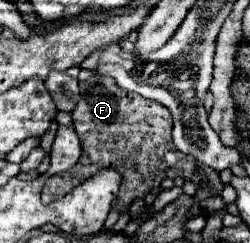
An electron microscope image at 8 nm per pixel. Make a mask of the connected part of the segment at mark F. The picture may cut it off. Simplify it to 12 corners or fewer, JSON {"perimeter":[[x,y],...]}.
{"perimeter":[[111,77],[79,83],[79,175],[49,177],[57,201],[115,167],[121,209],[163,179],[191,179],[173,117]]}

